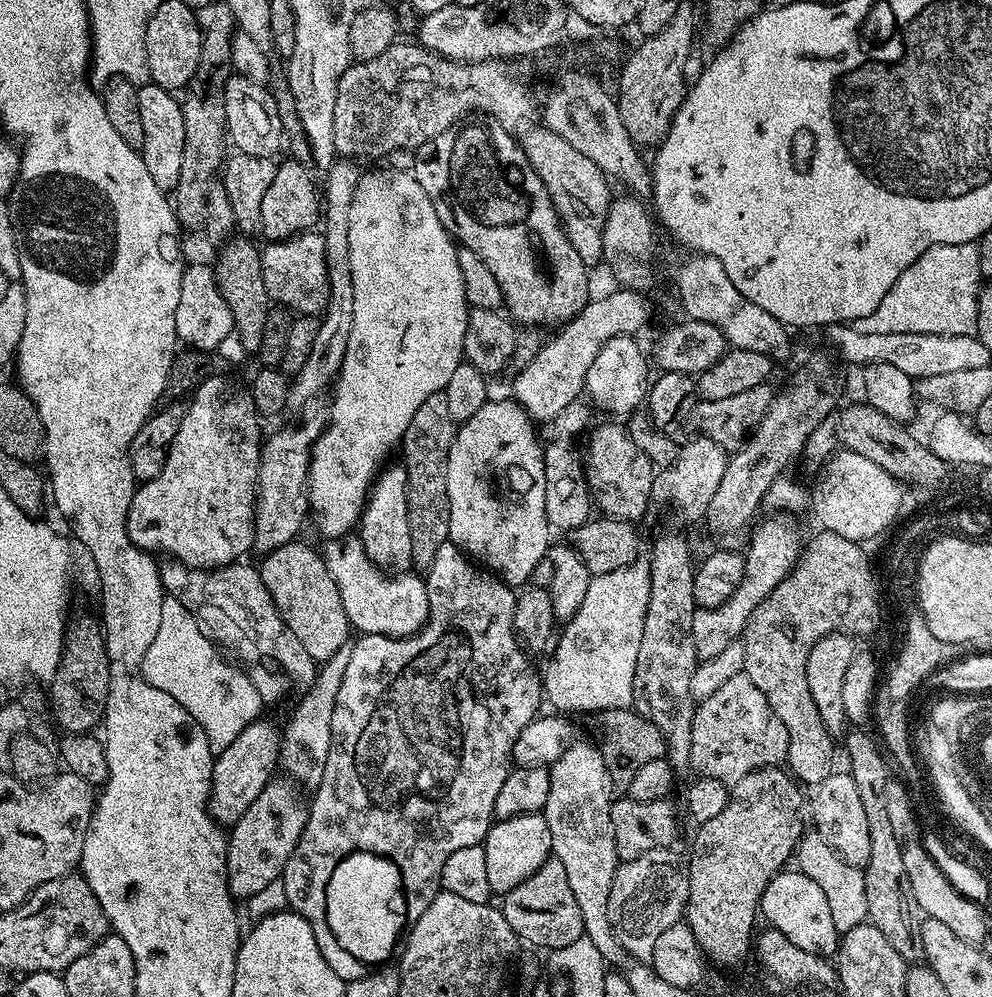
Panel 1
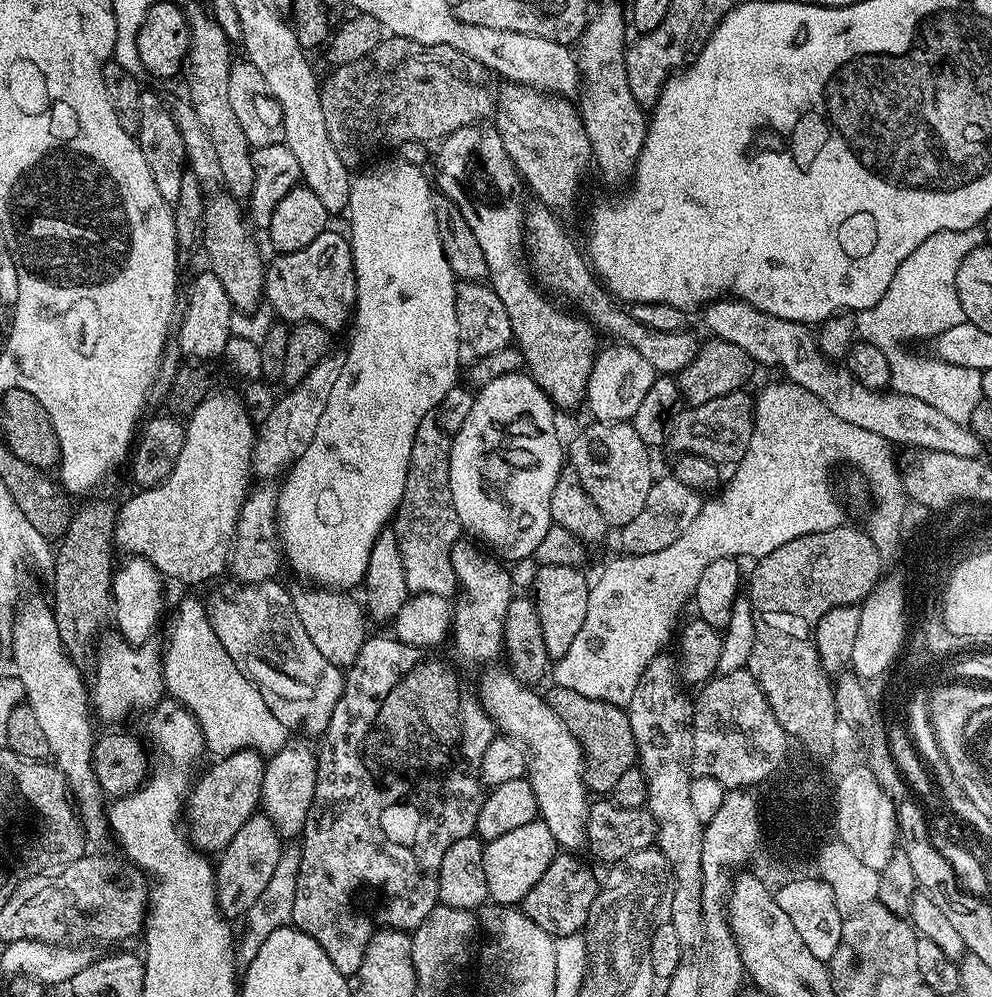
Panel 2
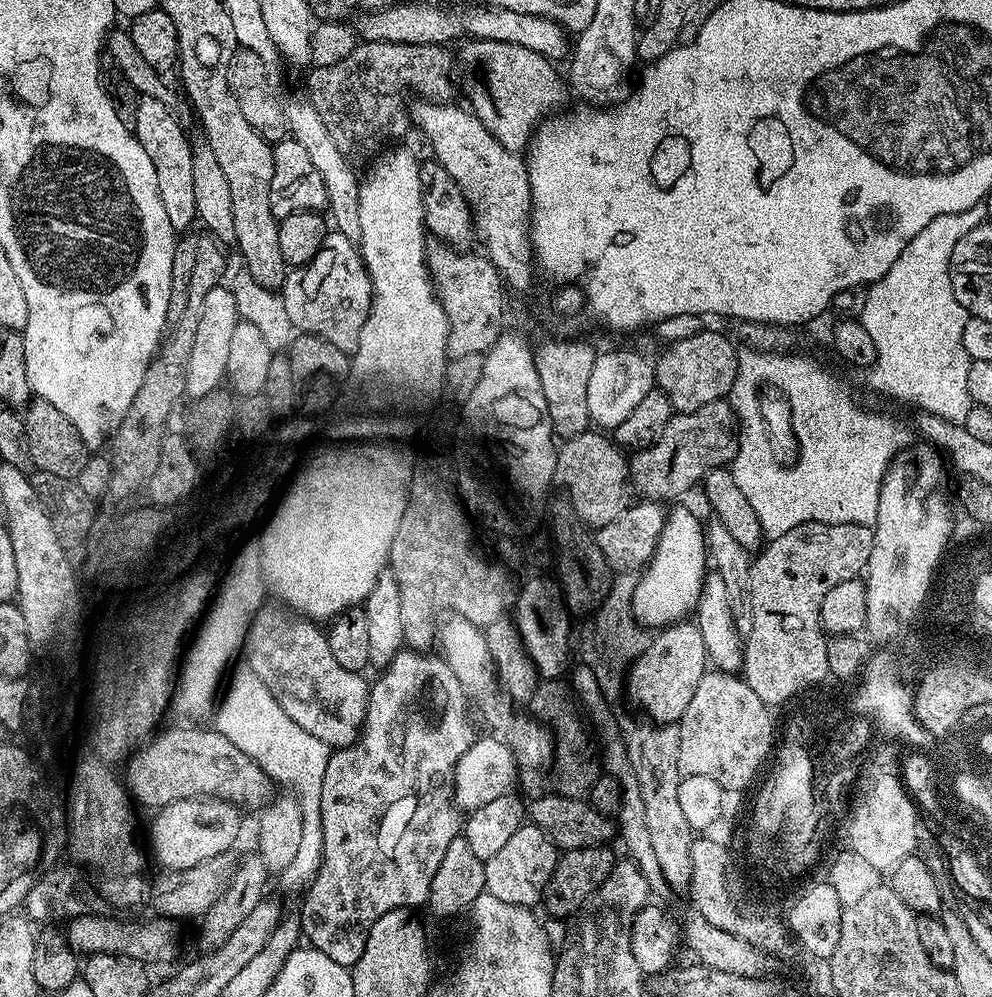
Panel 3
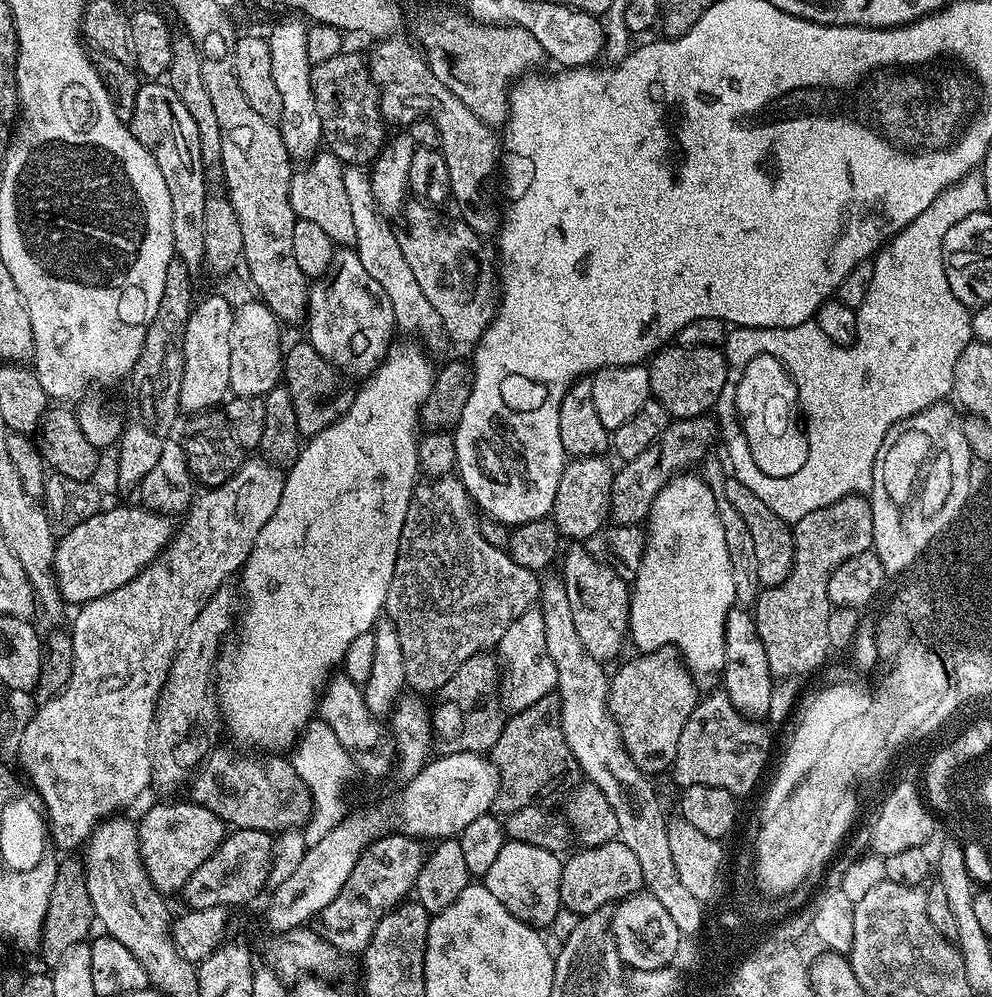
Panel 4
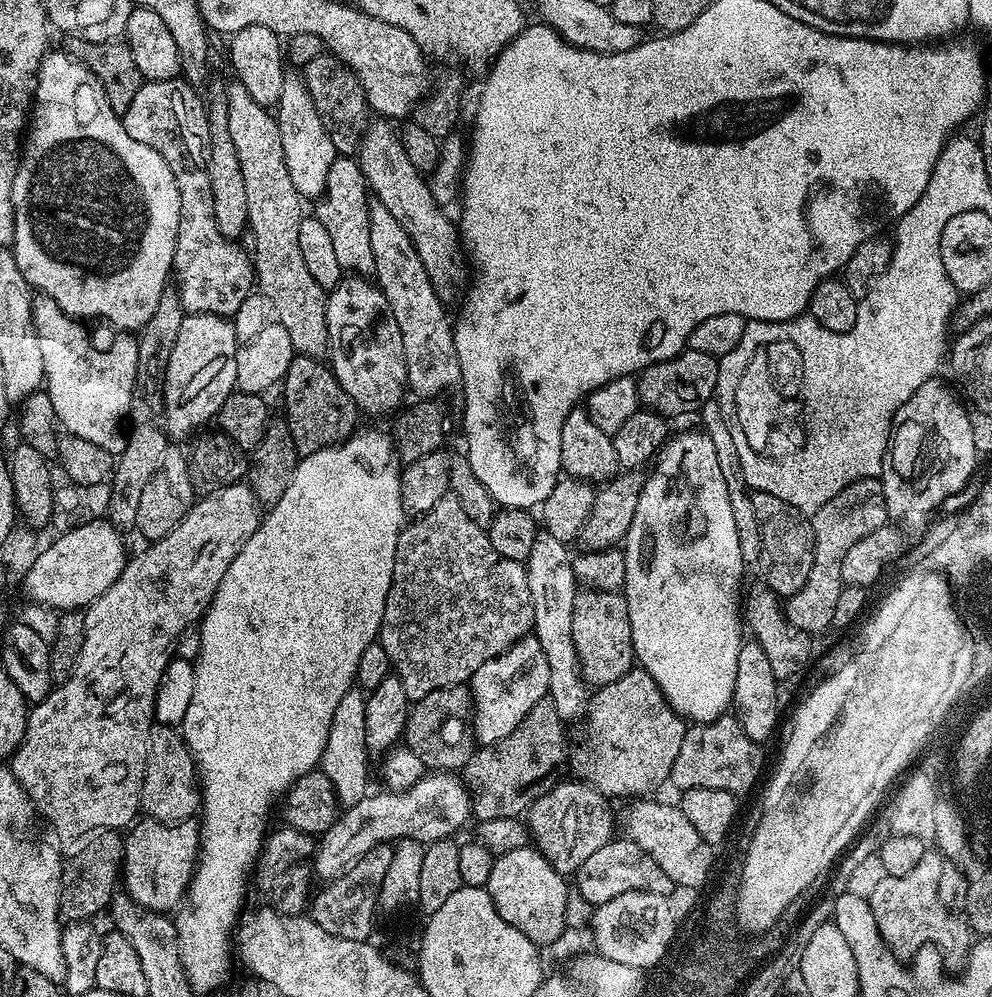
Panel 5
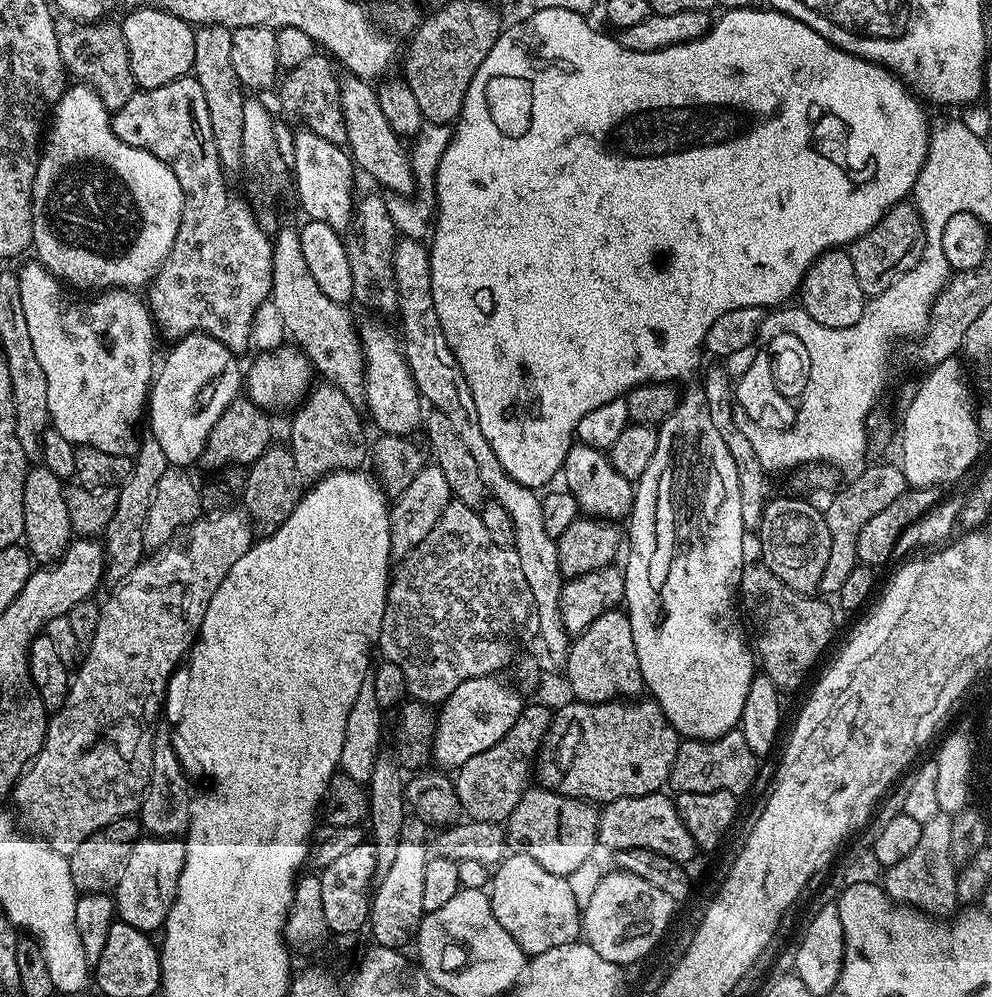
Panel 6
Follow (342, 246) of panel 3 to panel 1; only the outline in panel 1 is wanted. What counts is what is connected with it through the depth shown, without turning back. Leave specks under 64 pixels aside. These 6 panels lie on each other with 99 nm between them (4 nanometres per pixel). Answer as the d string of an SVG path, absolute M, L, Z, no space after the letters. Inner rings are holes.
M319 231L299 232L288 240L273 240L263 245L262 282L273 305L301 316L319 317L328 305L330 282L326 274L326 242Z

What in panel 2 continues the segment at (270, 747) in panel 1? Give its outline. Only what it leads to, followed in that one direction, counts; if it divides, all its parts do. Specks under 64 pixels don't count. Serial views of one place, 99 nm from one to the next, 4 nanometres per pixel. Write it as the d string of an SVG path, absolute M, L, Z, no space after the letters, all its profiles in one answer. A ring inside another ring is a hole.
M243 748L229 756L217 759L213 768L199 773L193 783L182 813L183 819L192 823L190 840L205 854L219 854L224 847L246 826L251 816L257 815L261 807L263 772L265 757L261 753Z

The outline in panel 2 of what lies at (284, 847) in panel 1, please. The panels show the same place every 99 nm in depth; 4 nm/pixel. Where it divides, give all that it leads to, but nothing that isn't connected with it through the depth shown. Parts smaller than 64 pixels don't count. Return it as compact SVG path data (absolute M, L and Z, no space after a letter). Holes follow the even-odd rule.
M265 814L251 816L246 826L242 826L242 830L238 830L234 838L230 838L230 842L223 852L219 853L214 864L216 901L223 916L243 918L250 906L254 906L255 900L262 894L278 866L278 858L282 851L280 843L282 837L279 830Z

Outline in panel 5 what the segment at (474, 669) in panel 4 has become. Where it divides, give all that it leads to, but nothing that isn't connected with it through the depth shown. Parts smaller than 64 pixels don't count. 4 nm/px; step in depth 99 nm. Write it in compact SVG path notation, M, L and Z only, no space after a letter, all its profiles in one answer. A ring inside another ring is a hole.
M467 687L443 688L426 694L426 698L415 701L408 709L408 721L404 727L403 743L418 758L422 758L425 769L455 773L470 762L478 745L470 731L472 701ZM448 724L448 736L444 727Z

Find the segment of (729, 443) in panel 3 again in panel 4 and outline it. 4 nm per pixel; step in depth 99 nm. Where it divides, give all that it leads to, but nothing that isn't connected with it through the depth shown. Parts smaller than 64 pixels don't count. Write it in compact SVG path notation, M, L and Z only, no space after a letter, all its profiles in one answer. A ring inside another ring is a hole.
M711 415L691 416L685 420L673 419L668 429L638 458L623 461L615 469L612 478L612 497L610 498L610 520L613 524L643 525L648 518L648 511L662 486L669 484L673 476L695 469L708 459L712 448L718 444L718 424Z

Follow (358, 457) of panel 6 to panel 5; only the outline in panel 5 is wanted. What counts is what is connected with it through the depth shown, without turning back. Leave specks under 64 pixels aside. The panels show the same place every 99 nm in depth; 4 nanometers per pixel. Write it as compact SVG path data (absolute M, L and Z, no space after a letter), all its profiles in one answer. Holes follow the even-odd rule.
M296 354L290 362L282 381L284 388L284 408L288 429L300 454L317 452L331 444L339 444L357 431L356 403L342 390L336 375L323 359Z

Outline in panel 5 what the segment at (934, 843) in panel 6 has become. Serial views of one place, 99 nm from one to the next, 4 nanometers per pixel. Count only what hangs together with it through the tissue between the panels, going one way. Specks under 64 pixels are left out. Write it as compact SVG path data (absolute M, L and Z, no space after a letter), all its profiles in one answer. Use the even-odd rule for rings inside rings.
M926 848L916 866L907 874L882 878L872 895L867 897L867 901L880 936L896 959L908 962L918 950L936 947L940 951L945 969L949 973L958 974L968 962L974 934L961 915L942 905L939 879L945 863L945 857L938 849Z

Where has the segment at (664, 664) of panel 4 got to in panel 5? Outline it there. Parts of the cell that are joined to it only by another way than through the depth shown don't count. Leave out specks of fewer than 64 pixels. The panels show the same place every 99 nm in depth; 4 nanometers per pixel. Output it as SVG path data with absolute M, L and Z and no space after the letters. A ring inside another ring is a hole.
M634 666L618 682L610 682L606 686L596 688L591 693L586 709L588 720L588 737L580 744L576 752L576 760L580 763L581 781L587 782L600 791L603 796L632 796L628 798L644 798L655 788L669 783L674 770L674 758L678 758L678 749L682 746L682 738L686 721L668 705L668 699L662 694L658 682L650 678L650 674L639 666Z

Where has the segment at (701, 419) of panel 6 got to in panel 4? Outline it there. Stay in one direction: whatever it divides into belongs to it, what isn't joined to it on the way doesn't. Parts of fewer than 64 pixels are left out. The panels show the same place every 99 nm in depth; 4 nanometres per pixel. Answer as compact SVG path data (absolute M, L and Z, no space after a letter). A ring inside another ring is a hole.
M692 470L673 476L669 484L662 486L662 490L658 490L658 494L648 511L642 564L638 570L636 579L631 581L630 584L632 601L630 602L630 610L628 611L628 631L630 633L631 643L636 643L640 647L637 649L641 653L657 652L659 648L677 648L680 651L680 657L684 659L684 664L688 668L688 671L700 682L710 679L711 676L719 677L723 673L724 627L726 626L728 613L732 611L734 605L737 603L733 571L730 570L730 556L726 551L726 536L722 531L722 518L718 514L716 502L707 480L704 479L703 475L697 474Z

